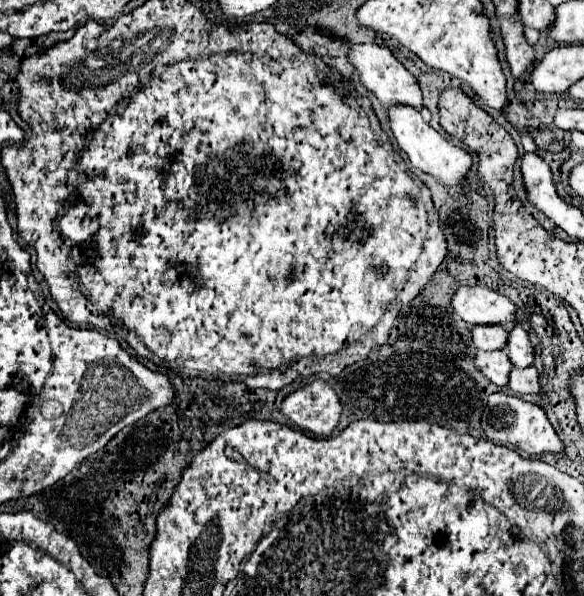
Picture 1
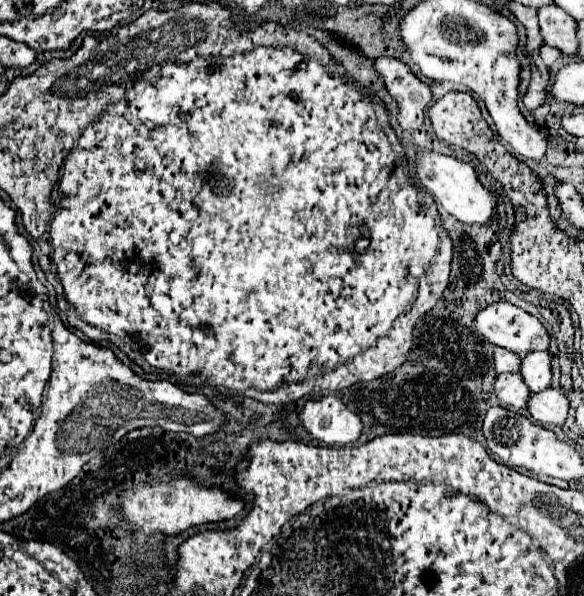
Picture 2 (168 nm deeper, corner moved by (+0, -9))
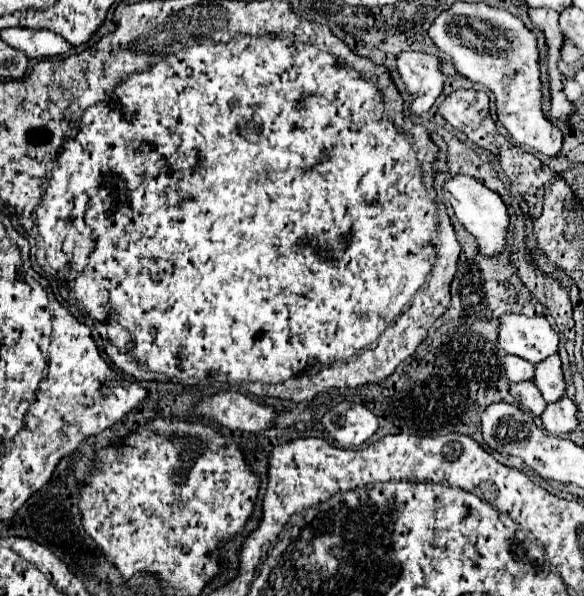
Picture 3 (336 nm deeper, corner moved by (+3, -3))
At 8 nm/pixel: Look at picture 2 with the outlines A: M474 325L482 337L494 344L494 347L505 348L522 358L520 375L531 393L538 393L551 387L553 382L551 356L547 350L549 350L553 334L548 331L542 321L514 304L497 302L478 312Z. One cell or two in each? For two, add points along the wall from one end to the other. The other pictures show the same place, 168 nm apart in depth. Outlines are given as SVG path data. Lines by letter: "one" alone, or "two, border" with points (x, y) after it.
A: two, border (546, 351), (534, 350), (522, 359)

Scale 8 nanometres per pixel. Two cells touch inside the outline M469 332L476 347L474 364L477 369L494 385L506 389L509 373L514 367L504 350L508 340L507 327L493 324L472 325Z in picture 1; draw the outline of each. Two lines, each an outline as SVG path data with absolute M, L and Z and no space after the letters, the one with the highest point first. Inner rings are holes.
M472 325L469 332L476 350L504 350L508 340L508 329L501 325Z
M476 350L474 364L494 385L498 385L500 389L506 389L509 373L514 367L506 355L506 350L489 352Z

